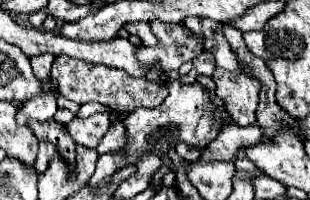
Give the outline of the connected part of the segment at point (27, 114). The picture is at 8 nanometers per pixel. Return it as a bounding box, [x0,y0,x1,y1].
[16,79,58,125]

